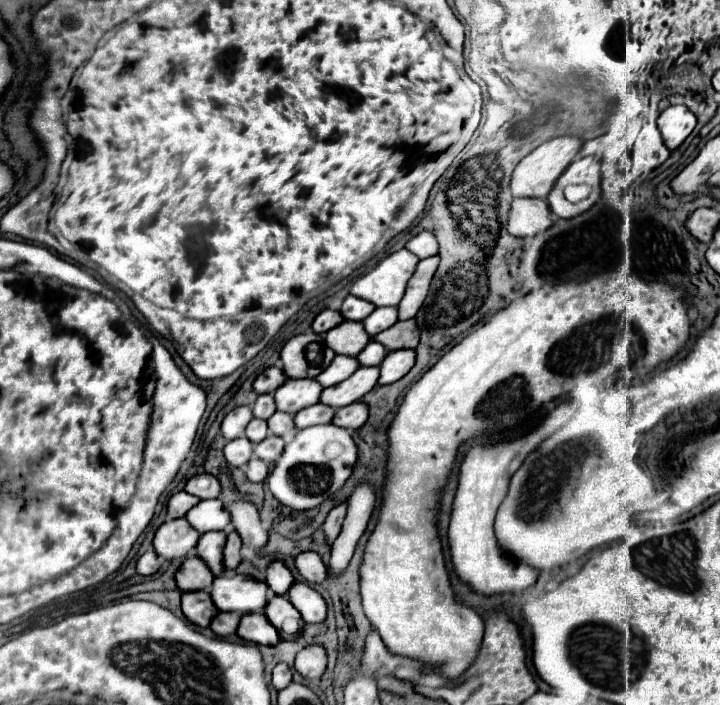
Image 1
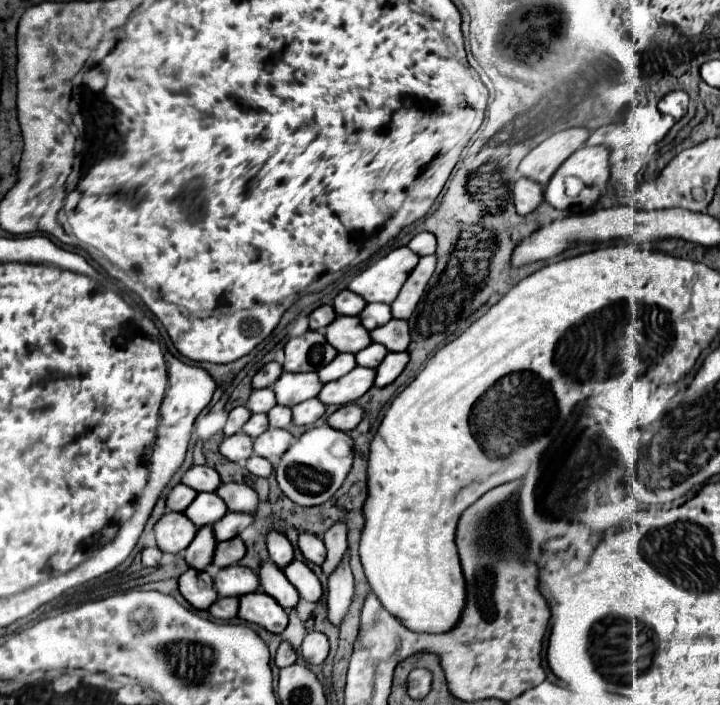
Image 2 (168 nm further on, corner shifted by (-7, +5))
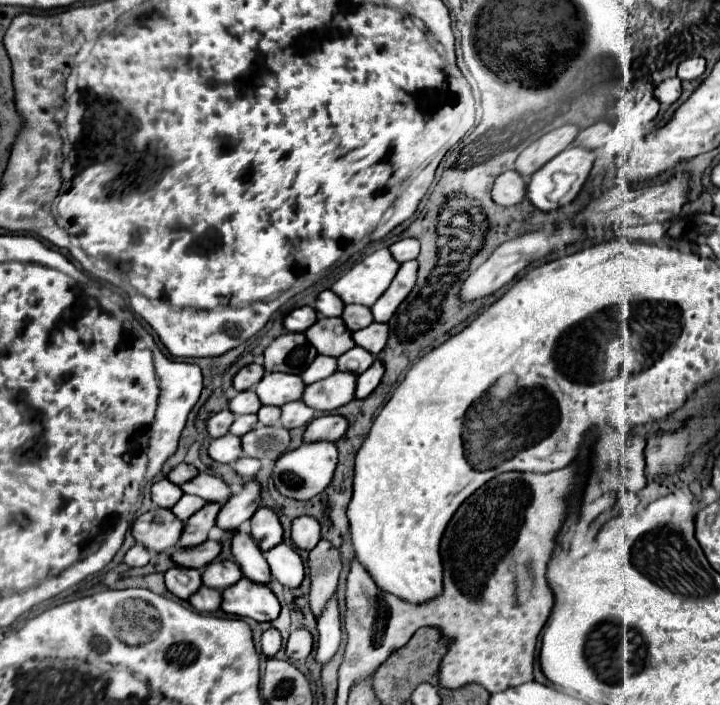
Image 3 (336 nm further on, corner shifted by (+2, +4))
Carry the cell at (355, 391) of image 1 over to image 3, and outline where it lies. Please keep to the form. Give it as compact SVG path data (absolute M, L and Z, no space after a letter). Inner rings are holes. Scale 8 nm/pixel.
M334 372L330 378L306 386L302 402L320 412L336 410L348 404L356 392L356 374Z

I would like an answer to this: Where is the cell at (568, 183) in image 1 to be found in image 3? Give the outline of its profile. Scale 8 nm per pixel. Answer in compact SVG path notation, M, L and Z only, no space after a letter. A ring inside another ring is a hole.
M566 148L564 152L560 152L556 158L552 158L546 166L542 166L532 178L530 178L530 186L528 186L528 198L530 202L544 210L544 212L550 212L550 210L556 210L560 206L566 206L570 204L582 190L590 170L592 170L592 164L596 160L596 152L594 150L586 150L586 148Z

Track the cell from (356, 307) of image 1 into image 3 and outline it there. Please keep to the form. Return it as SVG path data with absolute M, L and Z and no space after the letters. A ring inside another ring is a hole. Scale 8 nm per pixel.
M330 290L320 292L318 300L316 300L316 312L320 312L322 316L342 316L342 308L344 302Z

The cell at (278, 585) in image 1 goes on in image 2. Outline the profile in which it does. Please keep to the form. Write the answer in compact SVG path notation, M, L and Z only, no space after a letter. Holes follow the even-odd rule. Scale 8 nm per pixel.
M279 531L267 533L267 549L269 549L269 559L281 569L287 563L291 563L291 559L293 559L293 547L291 547L289 539Z

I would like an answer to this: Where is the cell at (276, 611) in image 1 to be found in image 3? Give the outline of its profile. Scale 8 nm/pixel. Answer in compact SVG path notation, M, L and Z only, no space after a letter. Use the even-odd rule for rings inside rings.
M244 532L234 534L232 554L248 580L252 580L256 584L270 584L272 582L266 558L250 534L244 534Z

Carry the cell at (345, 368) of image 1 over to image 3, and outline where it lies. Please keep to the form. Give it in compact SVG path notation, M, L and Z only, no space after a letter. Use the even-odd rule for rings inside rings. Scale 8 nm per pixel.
M316 356L316 360L310 364L310 368L306 368L306 372L302 372L302 378L306 384L318 382L322 378L332 376L332 372L336 372L336 358L332 356Z

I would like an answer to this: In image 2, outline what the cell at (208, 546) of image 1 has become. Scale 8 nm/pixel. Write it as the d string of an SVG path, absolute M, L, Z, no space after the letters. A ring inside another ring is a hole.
M227 513L219 523L213 525L215 539L217 541L227 541L231 537L237 537L251 523L253 523L253 515L251 513Z

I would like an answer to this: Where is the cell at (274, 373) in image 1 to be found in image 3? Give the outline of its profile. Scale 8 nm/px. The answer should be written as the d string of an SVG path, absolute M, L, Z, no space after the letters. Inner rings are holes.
M248 364L248 366L244 366L234 376L234 388L238 392L250 390L250 388L254 388L262 380L262 376L264 376L264 366L260 366L260 364Z

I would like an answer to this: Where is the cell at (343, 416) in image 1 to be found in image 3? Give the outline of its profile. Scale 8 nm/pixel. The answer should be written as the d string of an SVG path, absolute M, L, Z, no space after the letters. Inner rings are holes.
M326 414L320 418L314 418L306 432L304 432L304 442L314 442L314 440L330 440L336 442L344 436L348 428L348 420L338 414Z

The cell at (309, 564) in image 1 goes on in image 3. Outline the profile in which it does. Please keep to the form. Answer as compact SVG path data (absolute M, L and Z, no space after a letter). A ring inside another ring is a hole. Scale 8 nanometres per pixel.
M300 516L292 522L292 542L300 550L312 550L320 540L320 524L312 516Z

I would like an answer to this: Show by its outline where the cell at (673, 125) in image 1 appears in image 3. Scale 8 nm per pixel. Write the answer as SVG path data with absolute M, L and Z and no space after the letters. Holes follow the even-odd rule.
M670 78L670 80L664 80L656 90L654 90L654 96L660 104L674 104L682 94L682 88L680 88L680 80L678 78Z

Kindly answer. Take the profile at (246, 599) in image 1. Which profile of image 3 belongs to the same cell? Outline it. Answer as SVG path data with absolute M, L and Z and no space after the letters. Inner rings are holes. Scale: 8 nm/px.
M224 560L224 562L212 562L210 566L206 566L206 570L202 572L202 582L208 588L214 590L224 590L232 584L236 584L242 578L242 570L236 562L232 560Z

